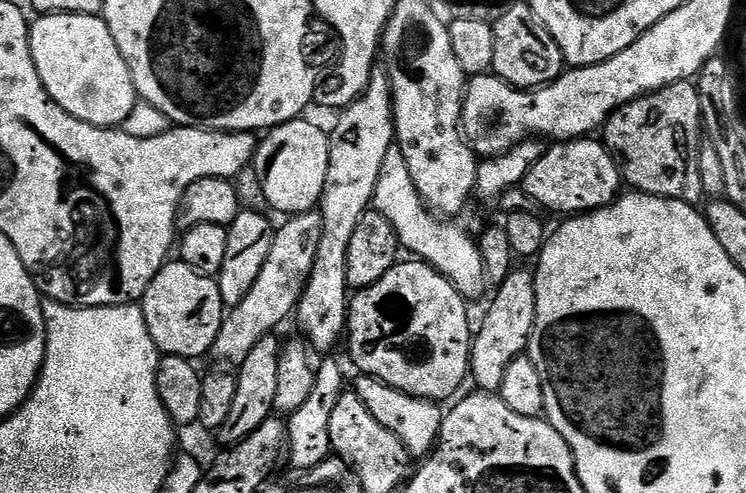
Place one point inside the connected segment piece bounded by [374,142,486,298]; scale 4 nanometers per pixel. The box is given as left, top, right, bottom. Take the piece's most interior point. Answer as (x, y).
(433, 239)

